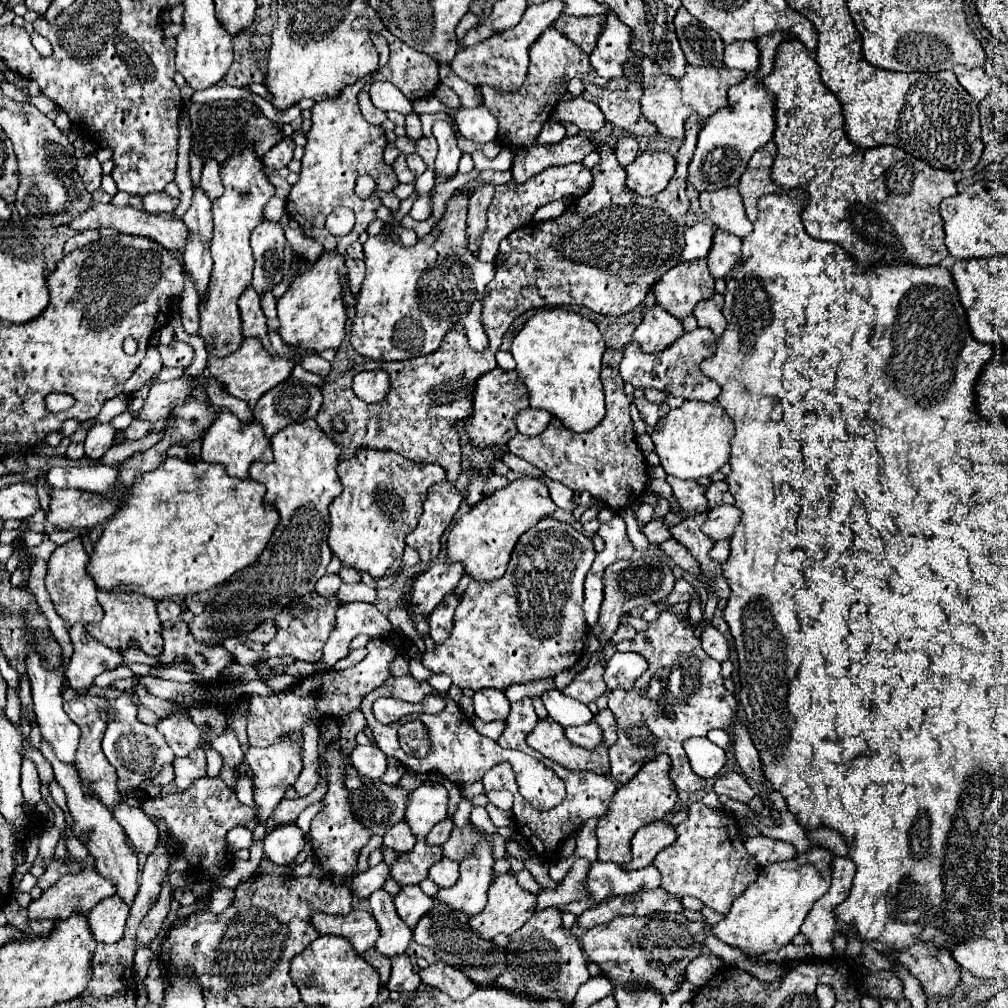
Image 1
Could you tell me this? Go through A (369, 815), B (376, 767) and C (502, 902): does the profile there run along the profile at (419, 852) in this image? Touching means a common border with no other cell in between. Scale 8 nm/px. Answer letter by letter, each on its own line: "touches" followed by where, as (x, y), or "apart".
A: apart
B: apart
C: apart

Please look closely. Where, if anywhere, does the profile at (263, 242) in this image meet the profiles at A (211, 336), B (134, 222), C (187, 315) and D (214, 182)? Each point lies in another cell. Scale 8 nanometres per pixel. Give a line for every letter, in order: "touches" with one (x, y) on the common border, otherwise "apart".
A: touches (252, 252)
B: apart
C: apart
D: apart

